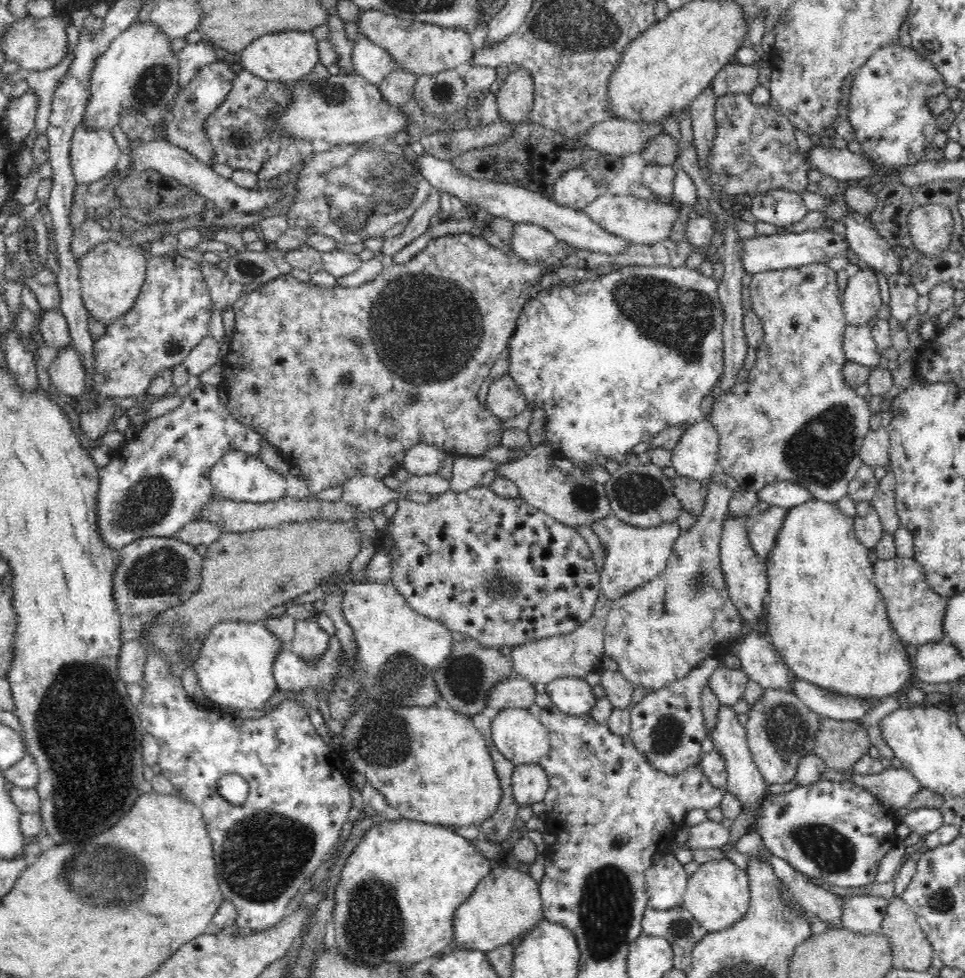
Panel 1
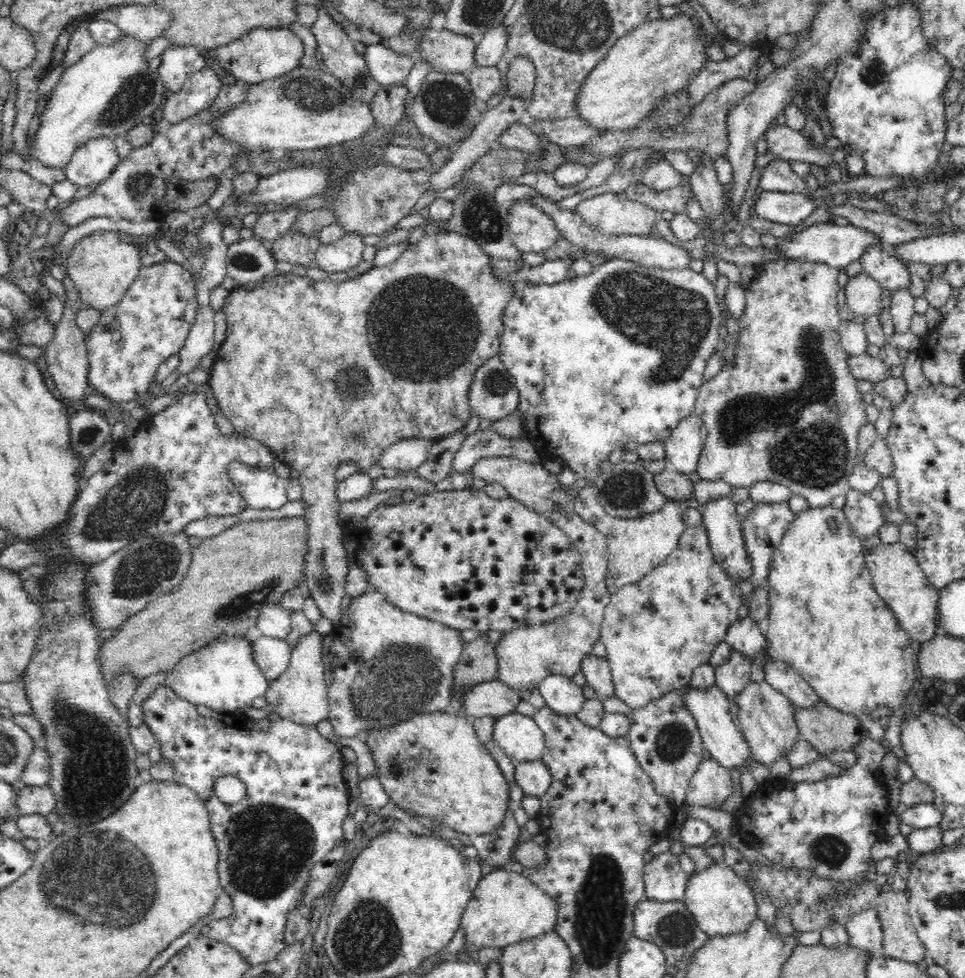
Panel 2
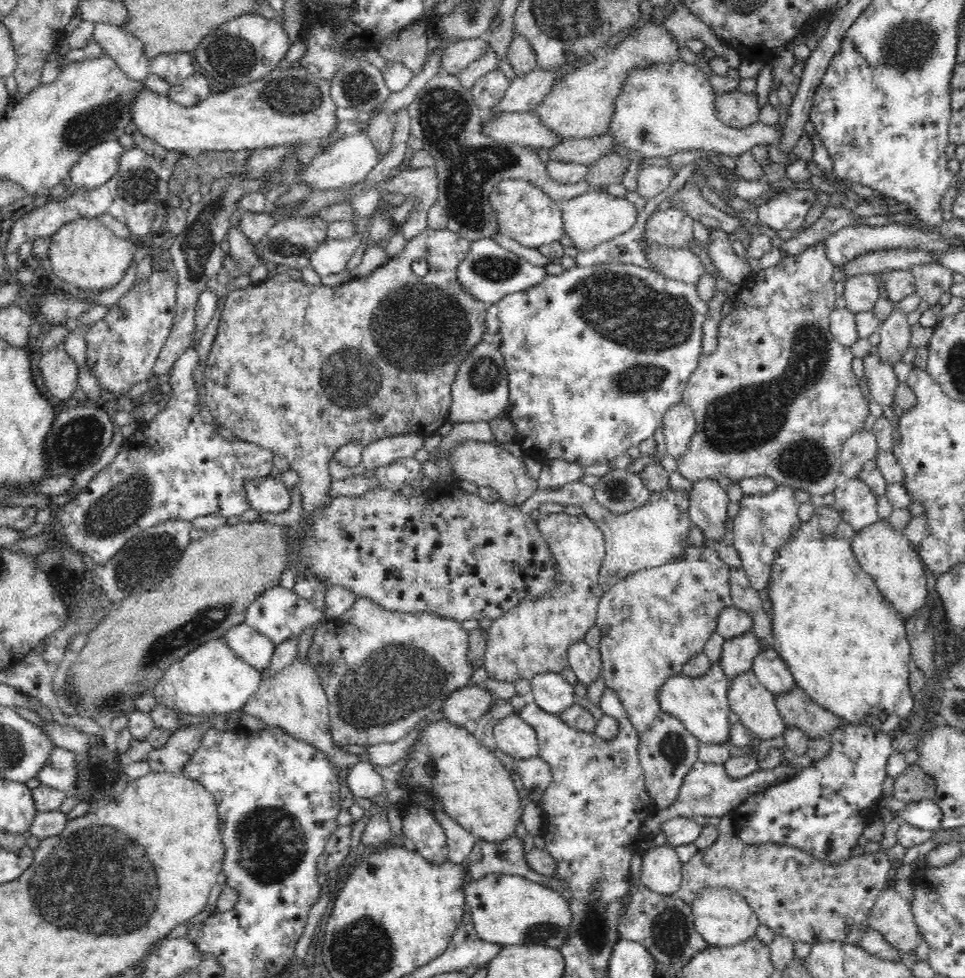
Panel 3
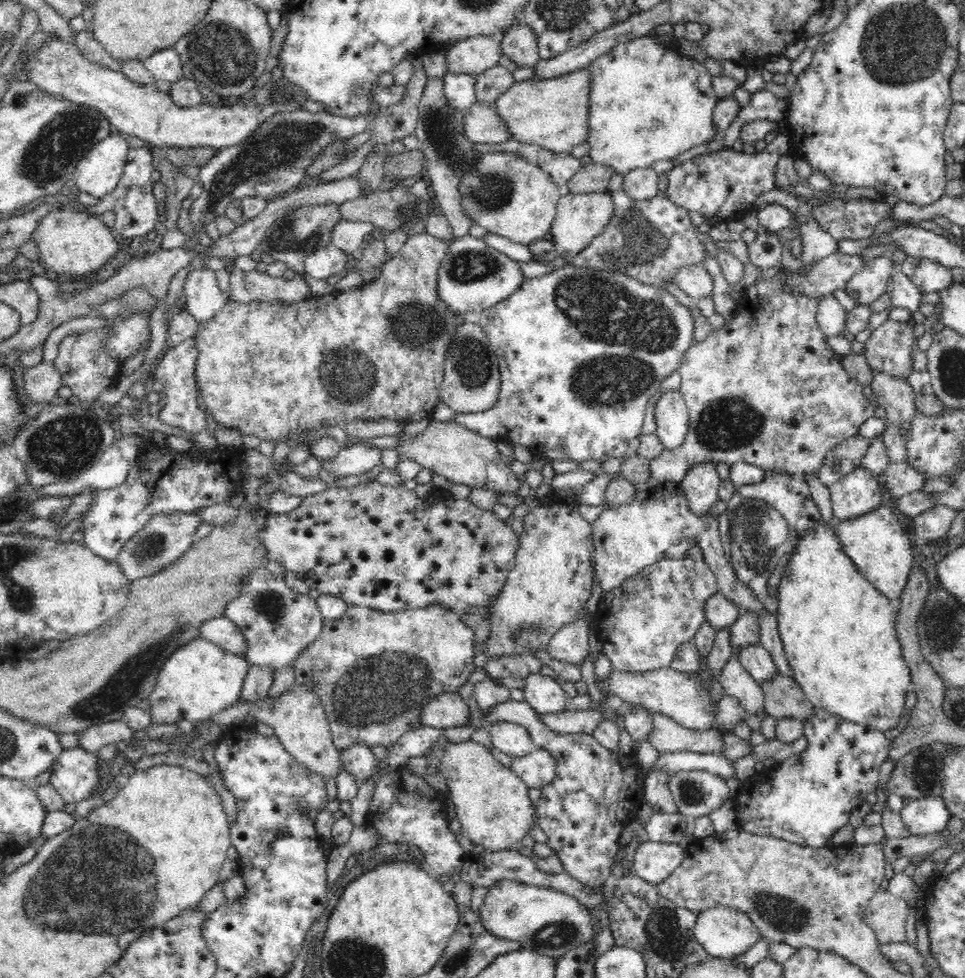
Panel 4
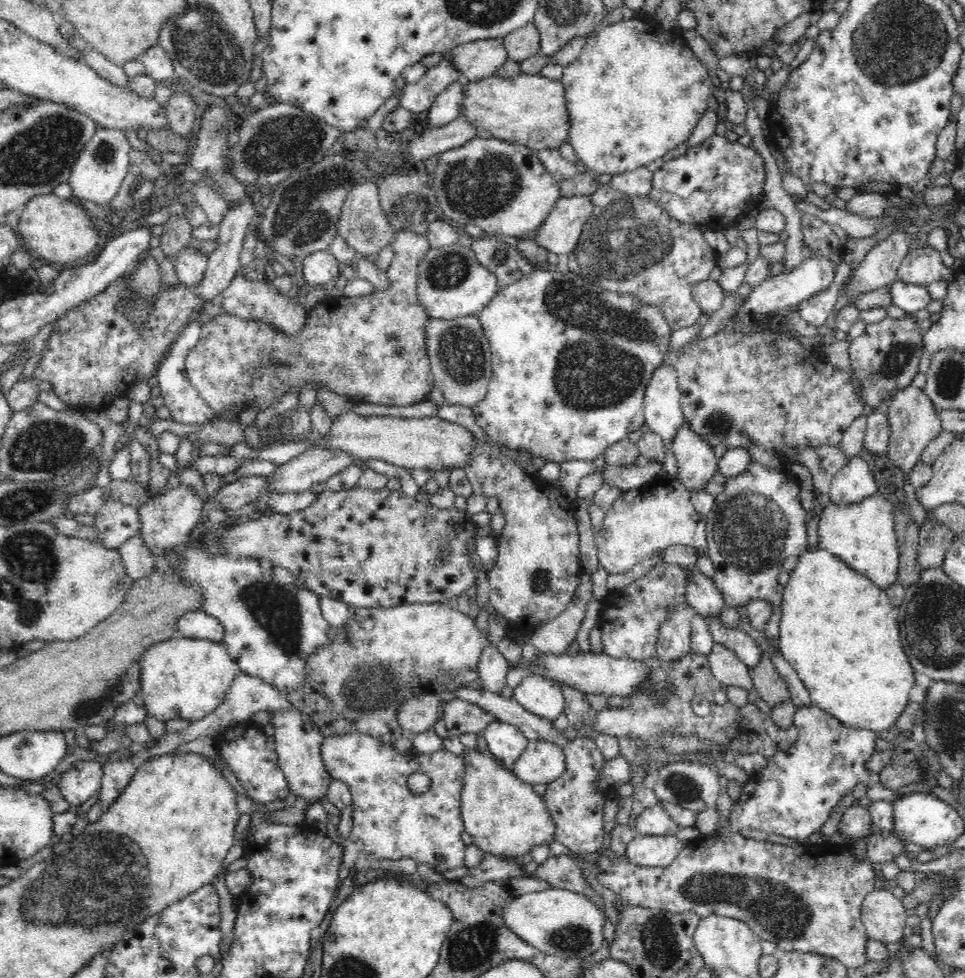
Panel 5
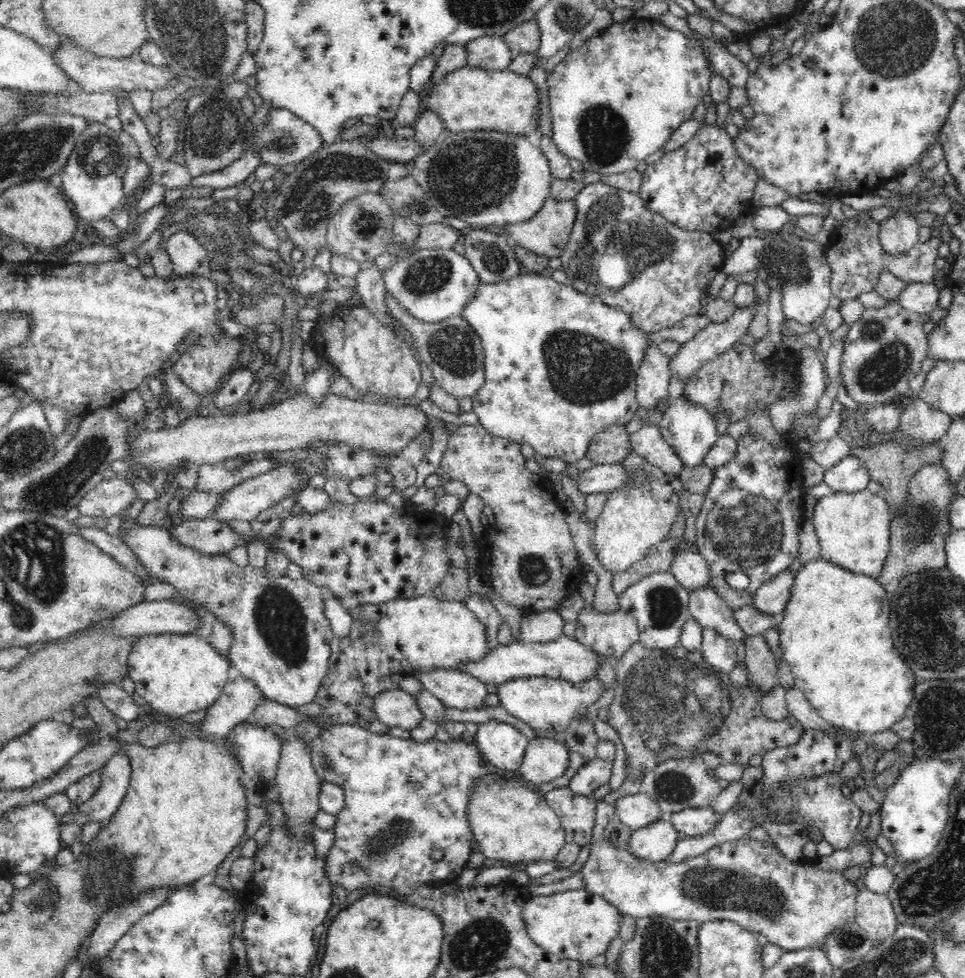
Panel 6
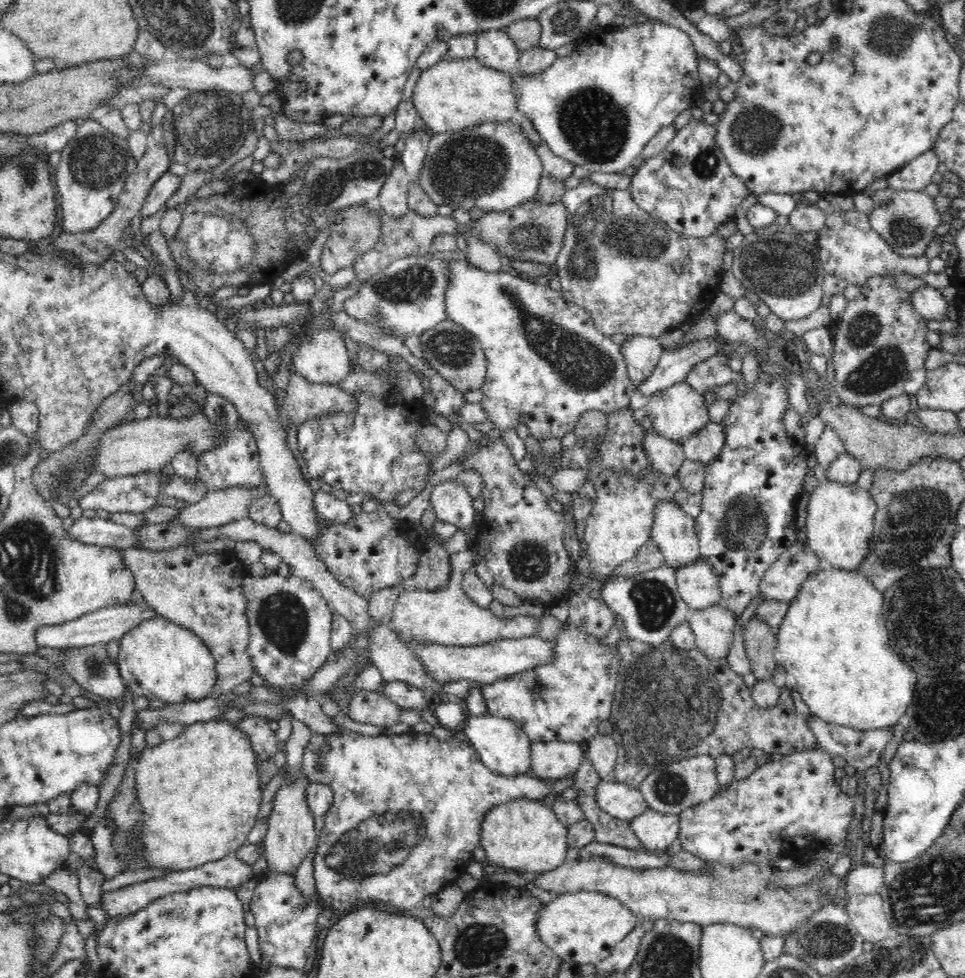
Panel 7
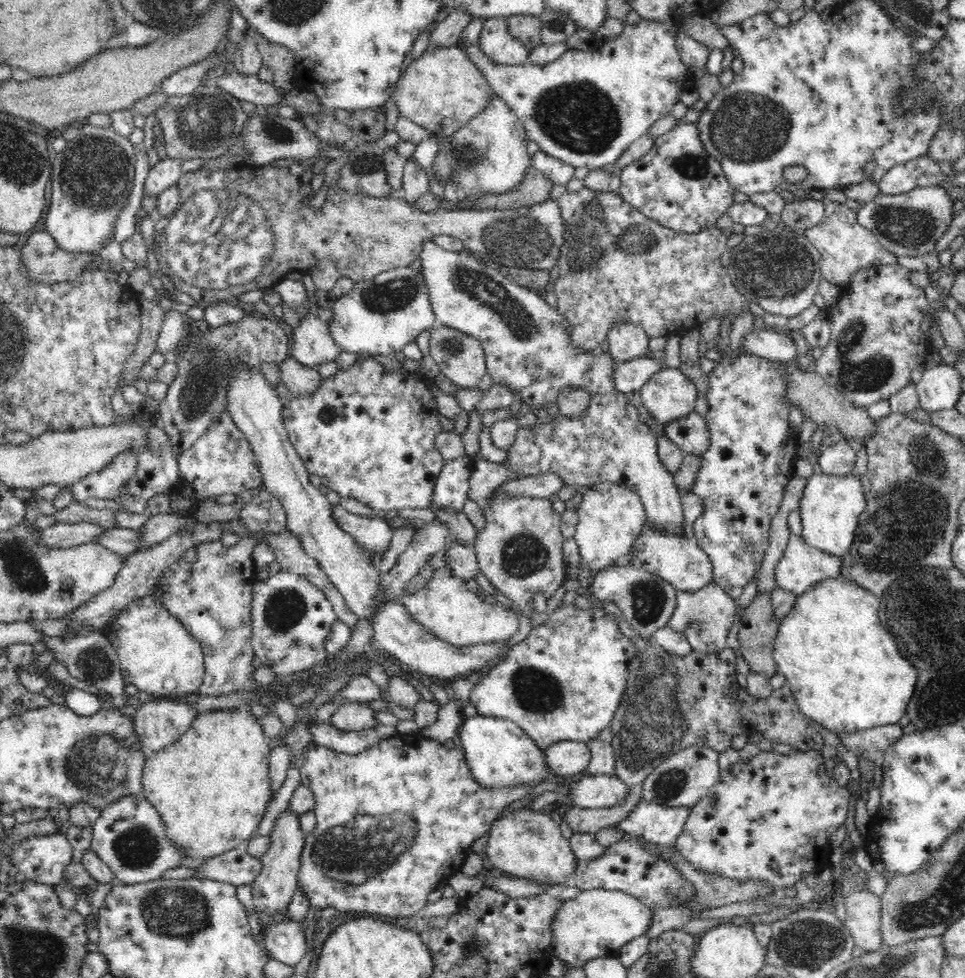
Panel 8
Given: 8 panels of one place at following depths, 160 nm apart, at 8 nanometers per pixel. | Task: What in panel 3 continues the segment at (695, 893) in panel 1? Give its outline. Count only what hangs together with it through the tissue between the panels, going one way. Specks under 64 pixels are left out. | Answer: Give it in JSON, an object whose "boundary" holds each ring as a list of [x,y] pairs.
{"boundary":[[[705,888],[691,904],[694,928],[708,946],[733,947],[755,936],[759,922],[752,907],[736,891],[720,888]]]}

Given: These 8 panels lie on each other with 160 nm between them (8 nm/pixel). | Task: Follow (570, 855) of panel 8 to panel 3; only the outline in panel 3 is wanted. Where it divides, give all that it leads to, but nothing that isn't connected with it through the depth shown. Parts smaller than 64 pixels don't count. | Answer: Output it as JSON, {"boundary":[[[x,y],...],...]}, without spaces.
{"boundary":[[[440,720],[425,728],[413,756],[403,772],[401,783],[411,793],[433,792],[445,811],[476,838],[491,843],[508,840],[520,824],[524,807],[510,771],[466,728]]]}

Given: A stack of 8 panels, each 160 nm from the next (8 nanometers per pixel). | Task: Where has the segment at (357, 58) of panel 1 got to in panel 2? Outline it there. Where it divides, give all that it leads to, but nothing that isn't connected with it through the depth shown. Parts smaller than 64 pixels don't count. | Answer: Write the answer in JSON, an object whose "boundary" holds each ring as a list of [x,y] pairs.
{"boundary":[[[382,43],[368,45],[363,57],[376,82],[382,87],[404,83],[415,63],[414,56],[394,53]]]}

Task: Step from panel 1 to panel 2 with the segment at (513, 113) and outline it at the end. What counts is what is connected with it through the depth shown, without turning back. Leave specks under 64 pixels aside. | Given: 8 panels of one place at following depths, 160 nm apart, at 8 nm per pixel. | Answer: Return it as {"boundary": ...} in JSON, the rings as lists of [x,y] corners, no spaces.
{"boundary":[[[516,54],[510,57],[507,74],[508,89],[505,94],[532,98],[536,75],[536,67],[529,56]]]}

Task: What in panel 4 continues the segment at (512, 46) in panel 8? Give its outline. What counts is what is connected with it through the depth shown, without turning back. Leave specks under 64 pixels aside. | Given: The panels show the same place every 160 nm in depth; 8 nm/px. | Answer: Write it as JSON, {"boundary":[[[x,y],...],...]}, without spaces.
{"boundary":[[[490,36],[467,38],[452,44],[447,50],[447,72],[478,76],[498,65],[502,55],[501,42],[493,40]]]}

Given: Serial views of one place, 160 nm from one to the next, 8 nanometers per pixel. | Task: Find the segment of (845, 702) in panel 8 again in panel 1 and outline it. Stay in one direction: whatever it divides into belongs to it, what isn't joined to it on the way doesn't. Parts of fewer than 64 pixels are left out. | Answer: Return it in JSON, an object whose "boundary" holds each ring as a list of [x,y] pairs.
{"boundary":[[[812,498],[804,504],[792,507],[783,520],[776,544],[766,560],[766,566],[770,596],[770,603],[766,606],[766,614],[768,614],[766,617],[766,636],[772,640],[775,650],[790,670],[790,673],[820,688],[840,693],[840,695],[862,699],[862,701],[870,701],[872,708],[885,698],[896,694],[910,680],[910,676],[914,672],[912,659],[909,658],[907,646],[902,642],[902,639],[899,639],[890,623],[886,604],[883,602],[883,597],[873,581],[874,567],[873,563],[870,562],[870,556],[868,556],[868,548],[858,540],[852,517],[844,515],[833,503]]]}

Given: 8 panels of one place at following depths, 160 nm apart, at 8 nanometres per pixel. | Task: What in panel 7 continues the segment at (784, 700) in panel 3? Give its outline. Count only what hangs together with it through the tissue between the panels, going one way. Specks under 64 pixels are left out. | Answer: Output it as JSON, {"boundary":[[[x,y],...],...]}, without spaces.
{"boundary":[[[755,615],[745,626],[743,639],[751,672],[755,674],[757,680],[772,679],[777,668],[776,631]]]}

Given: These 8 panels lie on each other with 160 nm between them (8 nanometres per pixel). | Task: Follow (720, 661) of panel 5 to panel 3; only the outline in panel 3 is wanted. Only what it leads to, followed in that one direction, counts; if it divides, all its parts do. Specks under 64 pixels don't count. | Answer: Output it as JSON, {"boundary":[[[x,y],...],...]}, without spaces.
{"boundary":[[[754,672],[736,674],[729,680],[727,697],[730,710],[738,714],[739,722],[753,736],[762,739],[762,742],[782,738],[787,725],[775,705],[774,693],[758,680]]]}

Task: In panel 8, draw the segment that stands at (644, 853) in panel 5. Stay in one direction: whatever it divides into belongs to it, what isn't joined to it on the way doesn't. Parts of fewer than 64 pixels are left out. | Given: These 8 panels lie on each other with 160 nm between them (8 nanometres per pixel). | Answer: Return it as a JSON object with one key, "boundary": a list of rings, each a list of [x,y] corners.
{"boundary":[[[641,800],[638,806],[614,826],[622,832],[633,832],[652,845],[674,847],[690,816],[691,807],[666,806]]]}

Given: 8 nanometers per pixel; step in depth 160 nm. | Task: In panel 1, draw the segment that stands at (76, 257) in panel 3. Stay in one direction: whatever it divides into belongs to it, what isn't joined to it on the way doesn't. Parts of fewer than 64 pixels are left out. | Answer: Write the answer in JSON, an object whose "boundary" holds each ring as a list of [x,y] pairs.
{"boundary":[[[109,239],[107,242],[102,242],[94,246],[88,253],[84,254],[84,256],[81,261],[77,261],[78,281],[80,281],[81,284],[82,302],[94,319],[108,326],[133,307],[140,288],[142,288],[142,282],[144,282],[148,255],[140,250],[138,244],[128,246]]]}

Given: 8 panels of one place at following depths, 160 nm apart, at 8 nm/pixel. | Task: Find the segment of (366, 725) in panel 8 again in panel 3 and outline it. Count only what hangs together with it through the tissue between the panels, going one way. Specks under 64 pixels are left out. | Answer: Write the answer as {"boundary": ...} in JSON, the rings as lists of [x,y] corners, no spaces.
{"boundary":[[[470,683],[464,688],[450,692],[446,700],[441,702],[439,710],[455,726],[464,727],[467,722],[477,722],[492,706],[494,695]]]}

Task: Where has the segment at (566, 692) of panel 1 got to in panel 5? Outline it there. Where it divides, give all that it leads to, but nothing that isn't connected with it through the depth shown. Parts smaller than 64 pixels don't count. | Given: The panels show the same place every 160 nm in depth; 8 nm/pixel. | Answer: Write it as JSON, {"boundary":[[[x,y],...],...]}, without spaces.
{"boundary":[[[545,676],[523,677],[513,689],[512,698],[526,711],[549,722],[557,720],[565,709],[562,685]]]}

